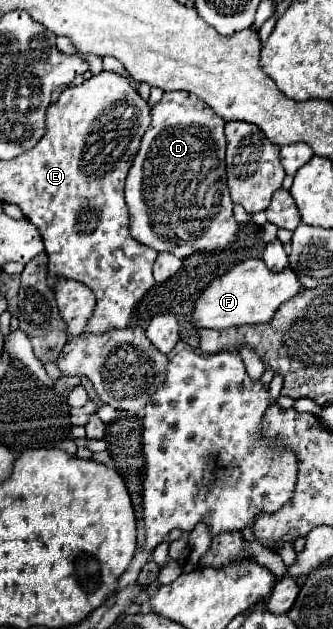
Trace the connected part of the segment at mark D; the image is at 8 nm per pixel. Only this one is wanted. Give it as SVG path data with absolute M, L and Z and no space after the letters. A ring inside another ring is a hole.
M184 90L164 92L162 100L152 108L152 122L126 178L132 236L158 252L172 252L178 258L198 250L224 250L238 230L226 186L224 154L224 120L196 94ZM168 212L176 212L178 218L168 218Z

